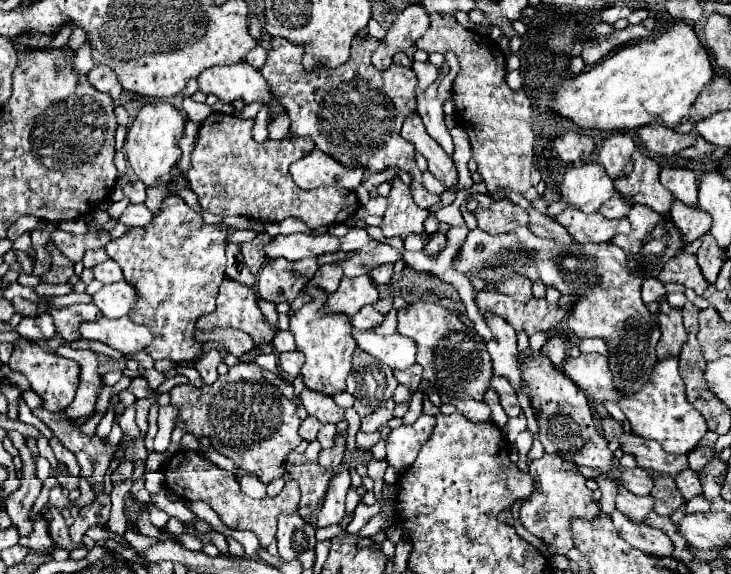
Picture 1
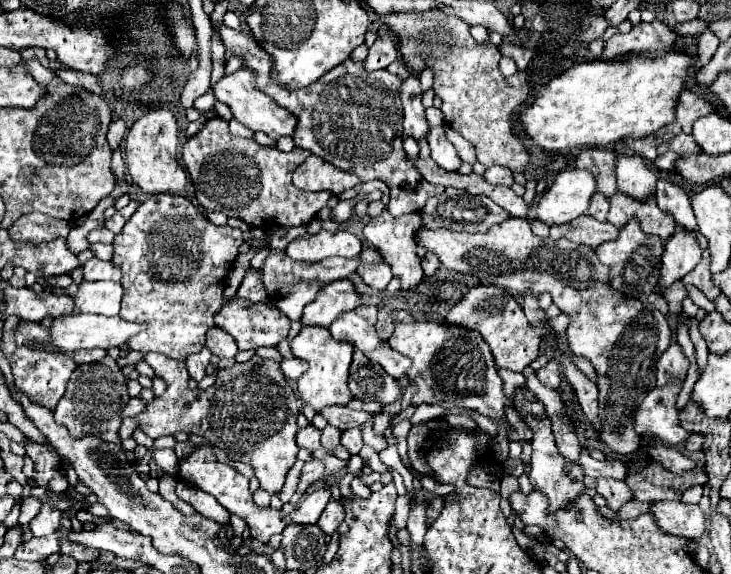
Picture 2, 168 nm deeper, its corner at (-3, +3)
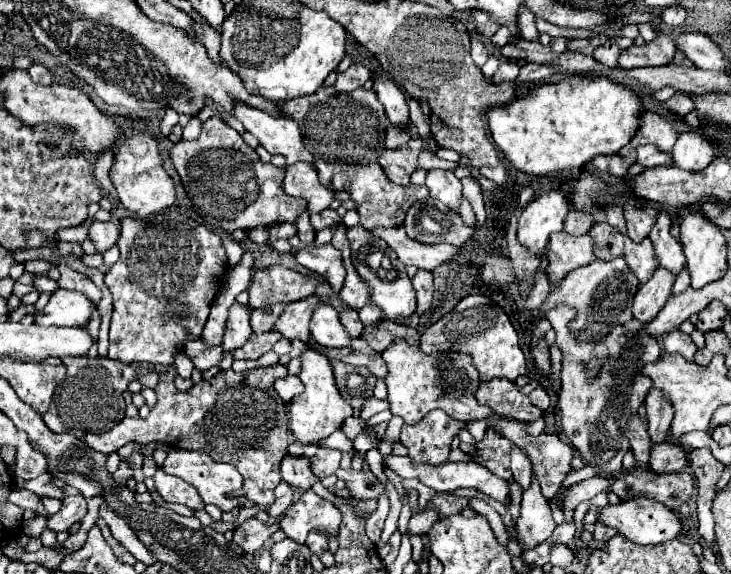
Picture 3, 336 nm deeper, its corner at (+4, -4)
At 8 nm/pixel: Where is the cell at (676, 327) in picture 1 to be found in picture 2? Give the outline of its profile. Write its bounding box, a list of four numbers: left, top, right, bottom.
[657,339,689,385]

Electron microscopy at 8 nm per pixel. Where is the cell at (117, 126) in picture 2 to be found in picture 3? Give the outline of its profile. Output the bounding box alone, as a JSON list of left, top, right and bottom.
[94,150,120,206]

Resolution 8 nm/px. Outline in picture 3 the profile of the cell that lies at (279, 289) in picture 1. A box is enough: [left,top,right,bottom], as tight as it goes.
[248,266,318,308]

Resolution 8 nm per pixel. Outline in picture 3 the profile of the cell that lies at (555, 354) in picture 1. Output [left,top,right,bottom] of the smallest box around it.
[530,386,550,412]

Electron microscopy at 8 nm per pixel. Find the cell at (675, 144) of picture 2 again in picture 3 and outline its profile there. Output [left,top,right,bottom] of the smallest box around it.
[636,146,672,168]

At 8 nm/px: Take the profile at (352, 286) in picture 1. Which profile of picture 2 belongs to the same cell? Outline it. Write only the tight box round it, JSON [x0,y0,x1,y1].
[301,279,363,327]

